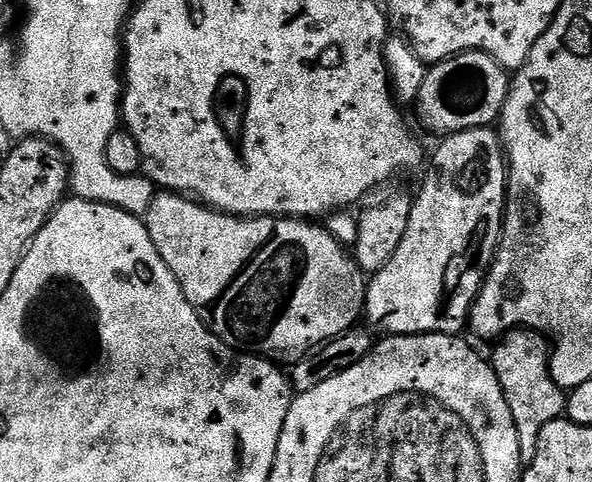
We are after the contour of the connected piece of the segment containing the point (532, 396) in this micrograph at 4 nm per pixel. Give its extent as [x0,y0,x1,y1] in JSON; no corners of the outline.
[489,331,565,463]

